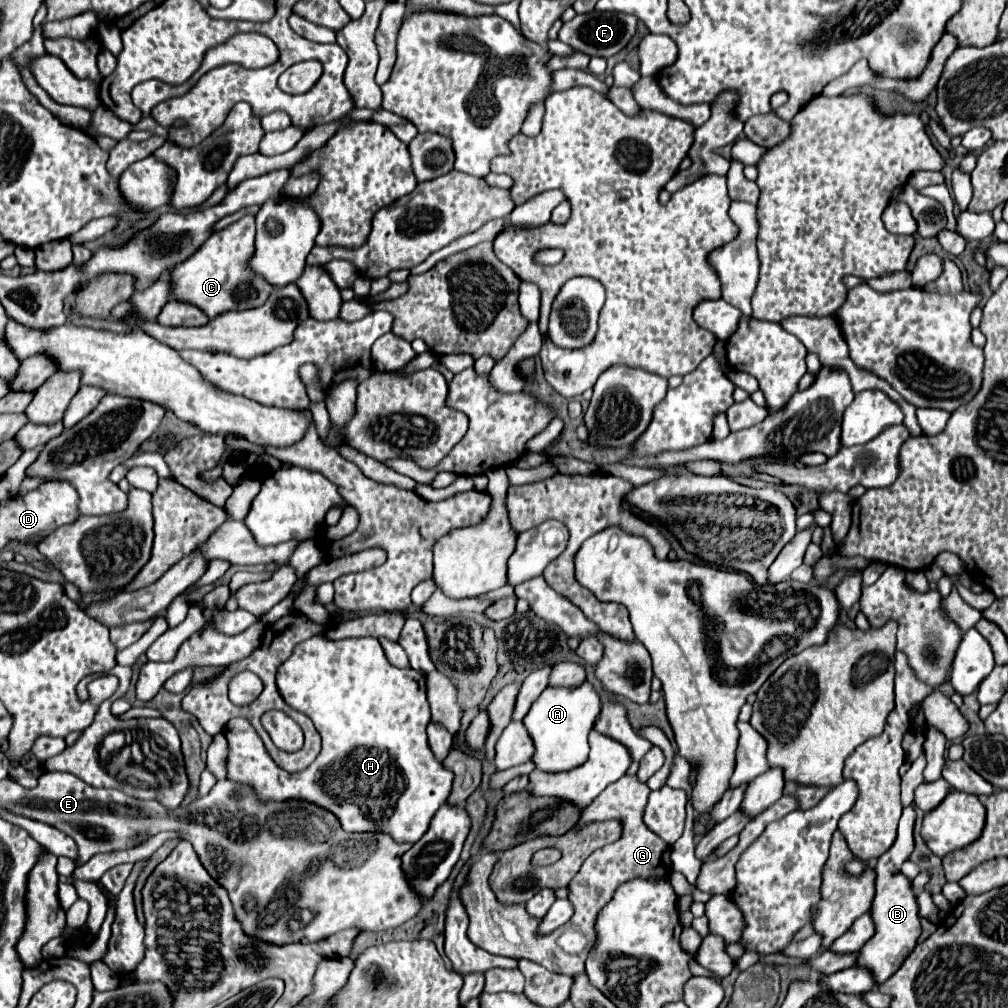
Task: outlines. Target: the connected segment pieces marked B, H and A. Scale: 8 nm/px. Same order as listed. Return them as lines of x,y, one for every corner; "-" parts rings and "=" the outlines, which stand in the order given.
906,806
900,818
900,824
898,824
898,838
892,844
892,848
878,858
878,864
874,870
876,872
876,896
872,904
872,918
876,922
876,934
860,950
856,966
866,966
868,970
872,970
878,984
888,980
902,966
906,956
914,950
916,940
922,932
920,916
918,916
918,902
912,890
912,882
910,878
902,874
902,864
910,858
914,850
914,836
912,836
914,820
916,820
914,806
=
322,634
320,636
312,636
304,642
300,642
292,656
278,668
278,674
276,674
276,684
280,688
280,694
282,698
286,700
288,706
292,706
294,710
306,714
308,718
312,718
318,734
322,734
322,750
318,754
318,758
302,772
286,772
282,770
274,760
272,756
266,752
260,736
256,734
254,726
250,724
250,720
246,718
234,718
230,720
230,724
226,724
226,738
228,738
228,744
230,744
230,756
228,756
228,778
230,780
236,780
236,782
248,782
254,786
256,794
260,796
260,800
274,800
274,802
282,802
282,800
290,800
290,798
300,798
300,800
308,800
308,802
314,802
326,810
330,810
332,814
338,816
342,828
346,832
386,832
390,834
396,842
418,842
426,830
428,830
428,824
434,816
434,812
448,800
450,796
450,790
452,790
452,780
454,780
454,774
452,770
448,770
436,756
432,756
432,750
428,746
428,738
426,738
426,726
430,722
430,706
428,706
428,700
426,700
426,680
424,680
424,674
412,670
412,668
406,668
406,670
400,670
400,668
394,668
390,666
390,662
386,660
386,654
380,646
380,642
376,638
346,638
346,640
326,640
=
582,682
576,688
548,686
538,696
538,700
532,704
530,712
524,718
524,724
536,746
532,758
536,768
544,772
562,772
584,764
590,752
588,734
594,728
594,722
600,714
600,706
602,706
600,696
596,694
590,682

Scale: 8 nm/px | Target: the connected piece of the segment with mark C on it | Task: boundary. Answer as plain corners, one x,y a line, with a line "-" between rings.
242,216
238,222
230,224
222,232
212,234
190,260
184,260
178,264
172,272
172,298
186,300
198,308
208,318
216,318
222,312
230,310
248,310
262,306
268,298
274,286
266,282
262,276
254,274
248,266
250,256
254,254
254,216

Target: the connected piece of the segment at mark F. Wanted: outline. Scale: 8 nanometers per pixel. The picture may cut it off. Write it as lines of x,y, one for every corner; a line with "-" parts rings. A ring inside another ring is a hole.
588,12
582,16
574,16
570,22
564,22
558,40
562,40
564,44
572,46
576,52
584,52
588,56
600,56
600,58
610,58
614,54
618,54
628,42
630,38
636,34
638,28
638,18
630,16
630,14
622,14
622,12

